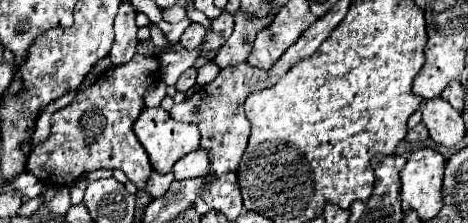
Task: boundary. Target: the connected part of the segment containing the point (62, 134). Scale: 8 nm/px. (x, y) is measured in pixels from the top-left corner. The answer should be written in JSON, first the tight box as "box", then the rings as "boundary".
{"box":[26,54,160,190],"boundary":[[[136,54],[130,62],[106,70],[90,88],[80,92],[66,108],[54,112],[50,138],[34,146],[26,168],[46,184],[68,186],[92,170],[122,170],[130,182],[144,190],[152,166],[146,150],[132,134],[132,122],[144,108],[144,92],[160,78],[158,56]]]}

